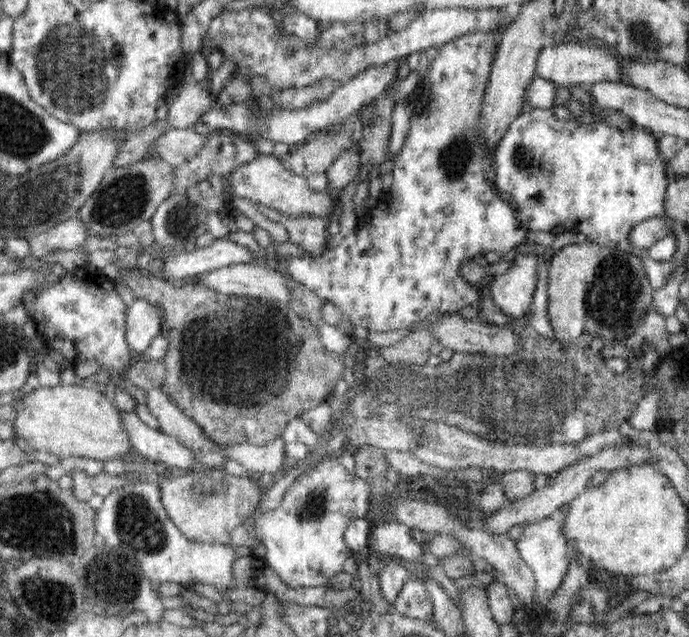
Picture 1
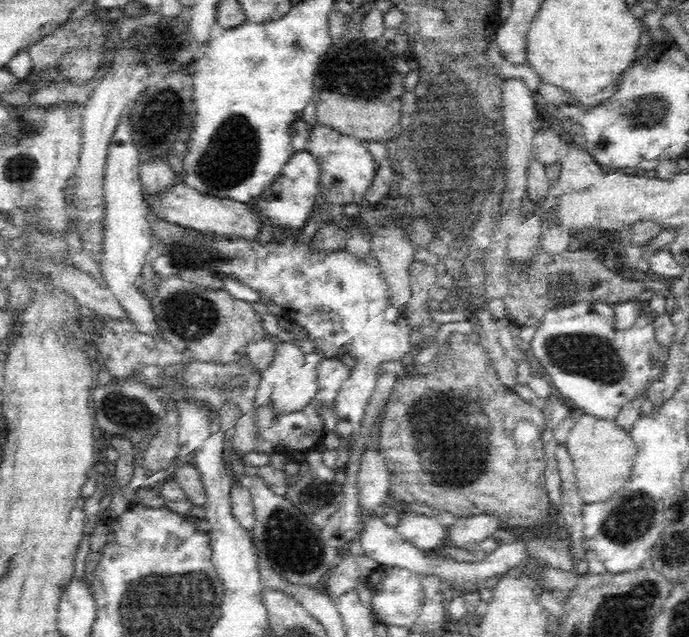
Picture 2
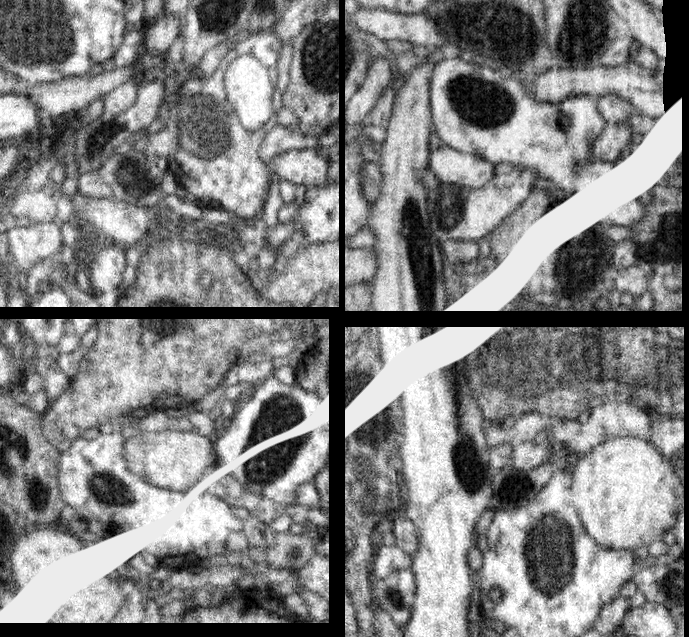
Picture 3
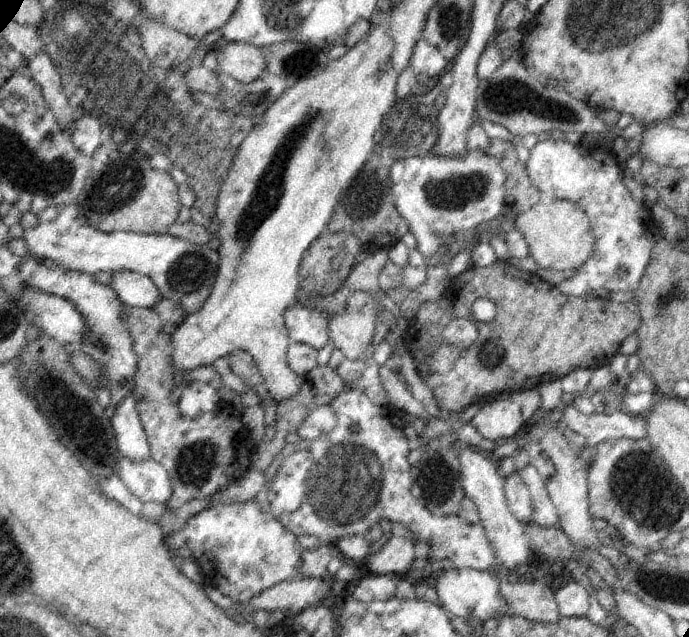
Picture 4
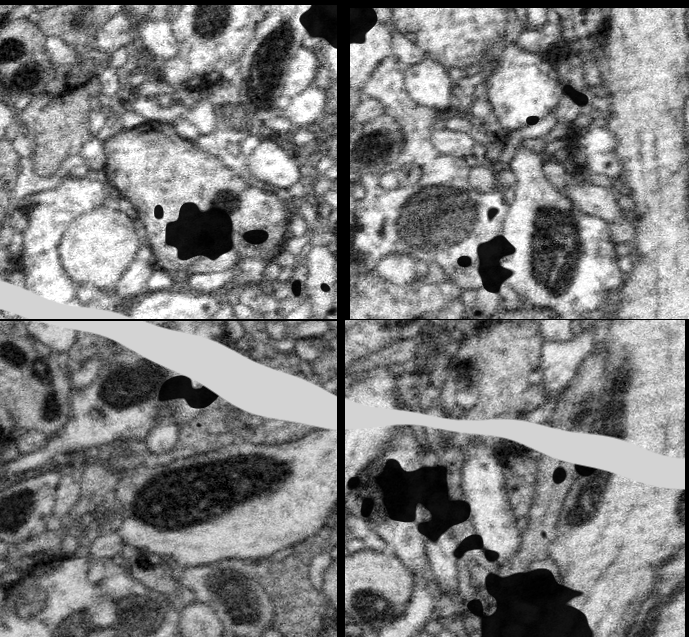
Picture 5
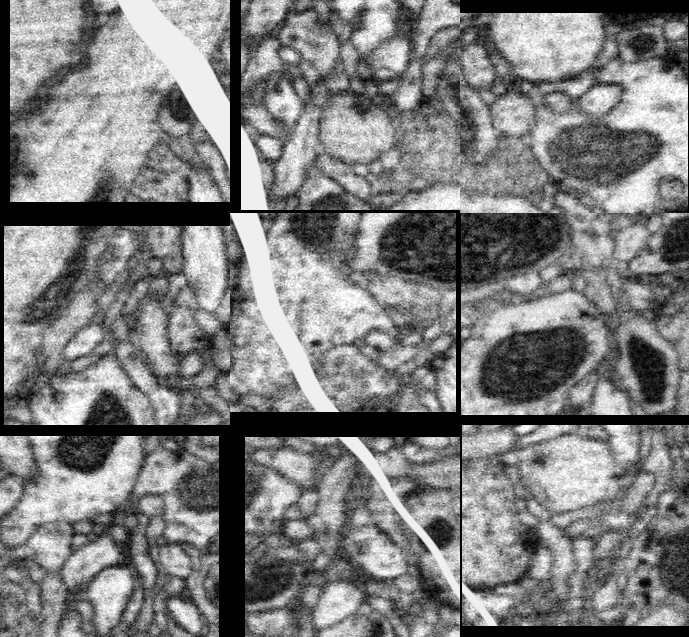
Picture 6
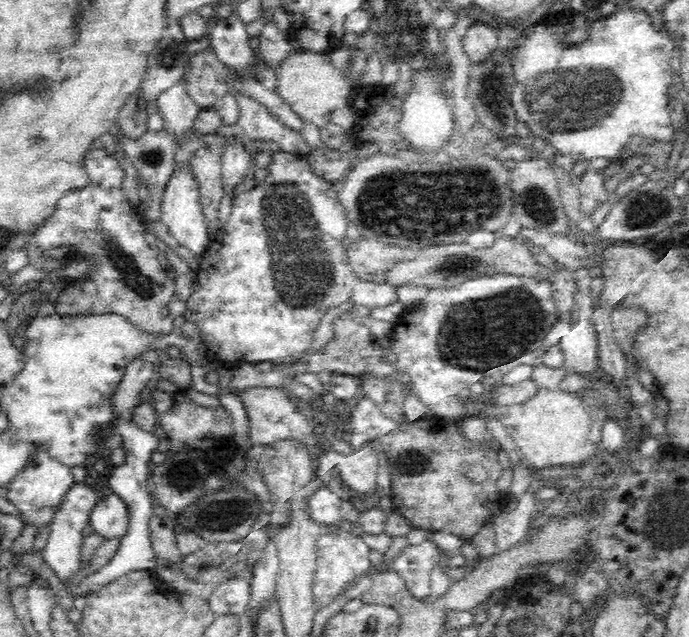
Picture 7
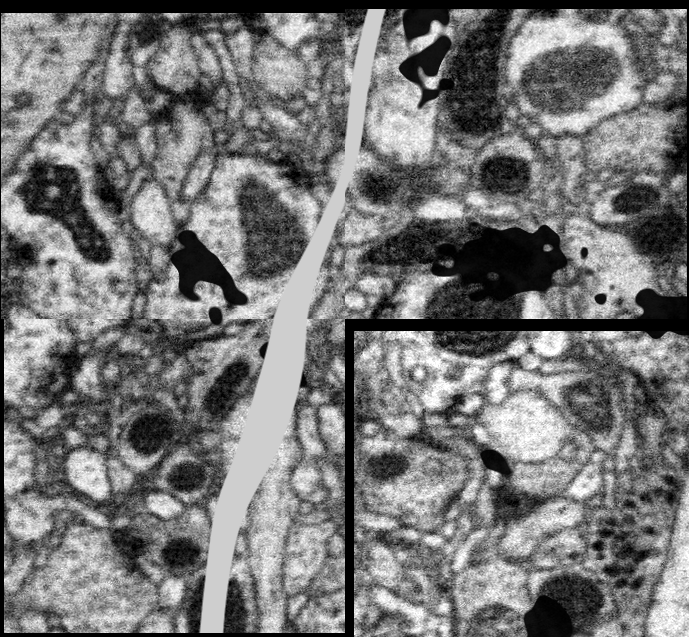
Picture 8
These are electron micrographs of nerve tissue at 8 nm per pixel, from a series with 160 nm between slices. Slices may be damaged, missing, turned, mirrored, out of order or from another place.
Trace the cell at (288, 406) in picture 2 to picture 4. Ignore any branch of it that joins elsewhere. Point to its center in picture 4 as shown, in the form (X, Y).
(288, 175)

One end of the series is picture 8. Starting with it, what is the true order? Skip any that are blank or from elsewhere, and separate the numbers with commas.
8, 7, 6, 5, 4, 3, 2, 1

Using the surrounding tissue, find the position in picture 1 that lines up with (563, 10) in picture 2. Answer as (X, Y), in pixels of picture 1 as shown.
(669, 503)

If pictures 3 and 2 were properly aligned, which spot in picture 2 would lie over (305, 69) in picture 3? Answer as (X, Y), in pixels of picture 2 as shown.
(200, 331)

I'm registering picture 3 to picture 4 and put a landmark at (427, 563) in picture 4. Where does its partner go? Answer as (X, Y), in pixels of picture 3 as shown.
(90, 111)

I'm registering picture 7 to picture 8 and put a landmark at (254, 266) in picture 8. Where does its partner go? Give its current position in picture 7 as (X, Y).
(289, 287)

